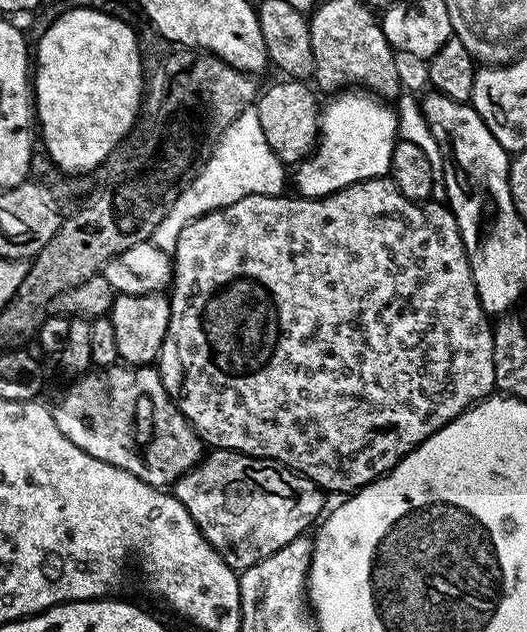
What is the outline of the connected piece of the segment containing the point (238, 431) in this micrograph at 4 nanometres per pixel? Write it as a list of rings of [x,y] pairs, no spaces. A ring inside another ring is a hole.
[[[372,177],[369,181],[359,181],[325,197],[288,196],[250,195],[246,199],[238,199],[238,203],[230,203],[225,209],[202,215],[198,219],[186,223],[186,227],[182,227],[182,235],[178,235],[178,243],[174,254],[174,272],[170,286],[170,300],[172,302],[170,323],[158,358],[160,382],[166,387],[169,399],[175,403],[181,415],[191,423],[192,428],[195,429],[196,434],[200,436],[200,440],[204,442],[205,446],[212,449],[229,449],[235,453],[244,453],[248,457],[265,457],[271,461],[278,461],[295,473],[300,473],[306,479],[310,479],[318,488],[327,491],[329,494],[351,495],[356,490],[370,484],[371,481],[376,481],[390,472],[407,453],[415,451],[421,443],[426,439],[430,439],[430,435],[434,435],[439,429],[449,425],[455,417],[461,417],[467,409],[484,400],[496,389],[494,343],[492,342],[493,326],[490,324],[489,314],[484,312],[482,303],[478,299],[478,291],[474,287],[472,268],[464,250],[462,235],[458,231],[456,217],[447,204],[435,205],[435,200],[432,199],[423,203],[412,201],[406,195],[402,195],[402,191],[398,191],[398,187],[391,179],[381,179],[379,177]]]

